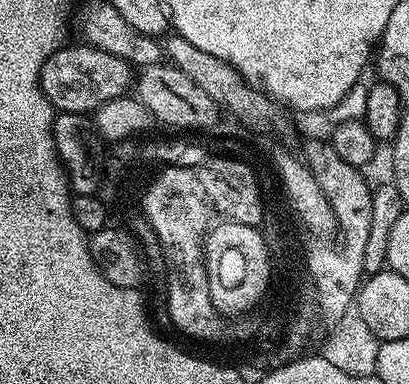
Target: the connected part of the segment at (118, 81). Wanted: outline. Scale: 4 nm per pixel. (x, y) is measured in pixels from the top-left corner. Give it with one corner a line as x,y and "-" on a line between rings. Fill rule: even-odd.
87,43
72,44
65,44
63,49
59,49
57,53
50,55
50,59
46,59
46,63
40,72
40,86
46,95
46,99
51,103
53,110
61,113
88,115
102,107
104,103
125,96
133,88
134,69
128,62
118,59
118,55
110,55
106,51
98,51

